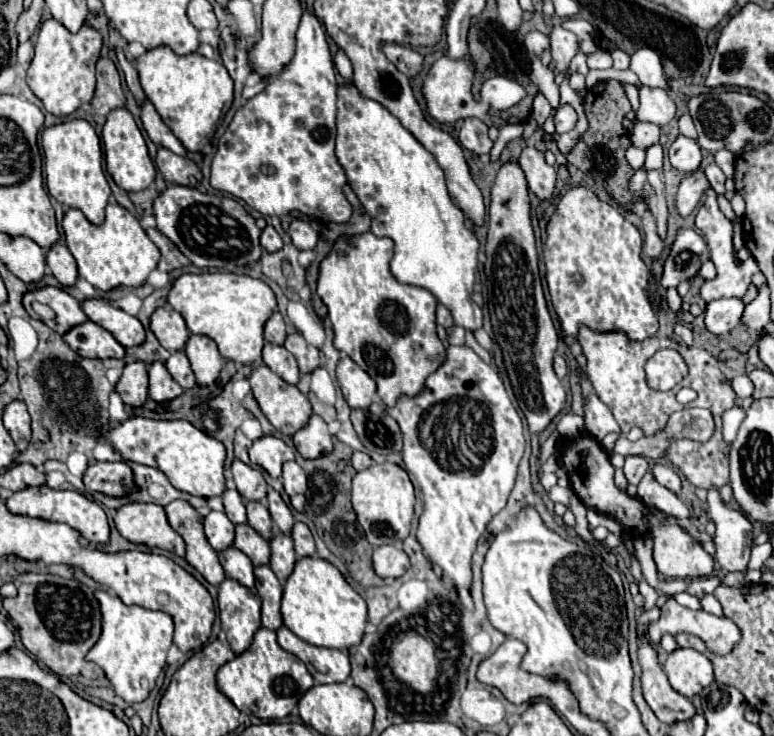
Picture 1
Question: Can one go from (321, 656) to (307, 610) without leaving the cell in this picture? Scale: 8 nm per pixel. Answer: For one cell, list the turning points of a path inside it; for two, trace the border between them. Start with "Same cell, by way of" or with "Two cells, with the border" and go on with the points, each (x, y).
Two cells, with the border (283, 626), (288, 627), (294, 635), (303, 639), (306, 643), (310, 643), (310, 645), (348, 651)

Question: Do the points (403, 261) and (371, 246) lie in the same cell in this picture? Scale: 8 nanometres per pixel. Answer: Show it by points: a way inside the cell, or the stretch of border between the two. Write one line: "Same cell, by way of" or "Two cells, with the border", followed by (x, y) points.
Two cells, with the border (370, 230), (374, 235), (388, 236), (394, 241), (394, 256), (392, 261), (390, 261), (392, 275), (400, 283), (424, 287), (424, 289), (430, 291)

